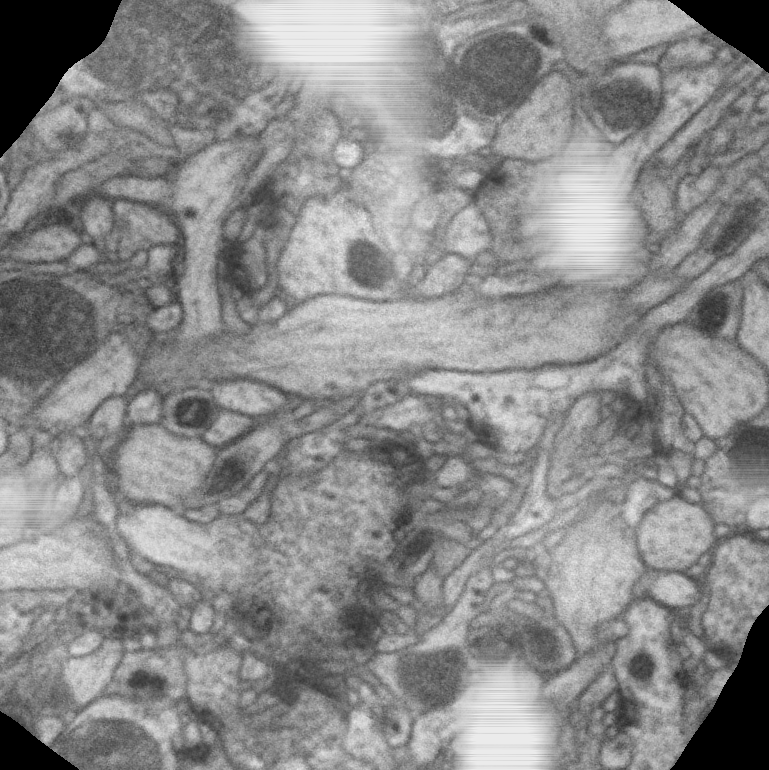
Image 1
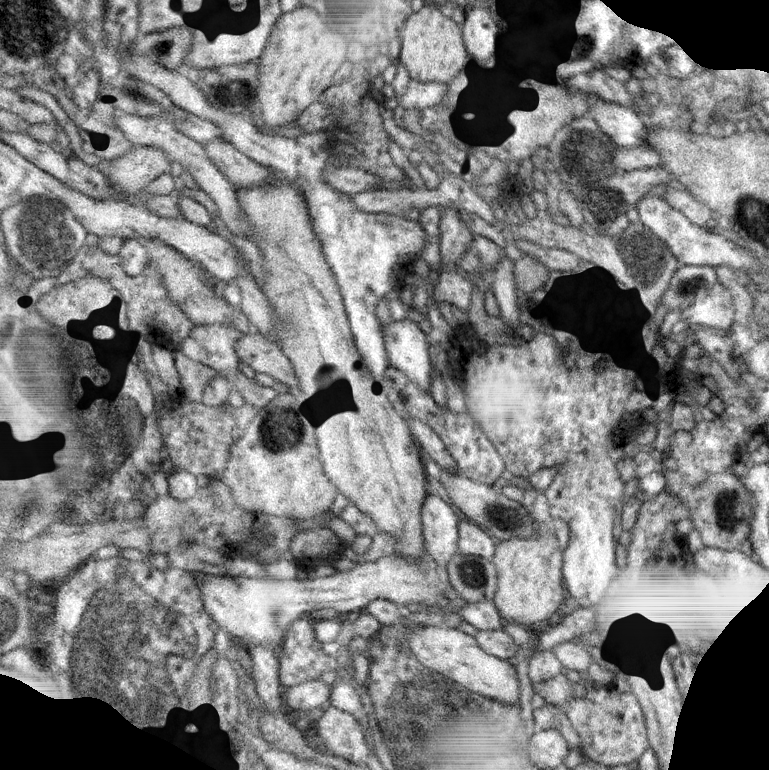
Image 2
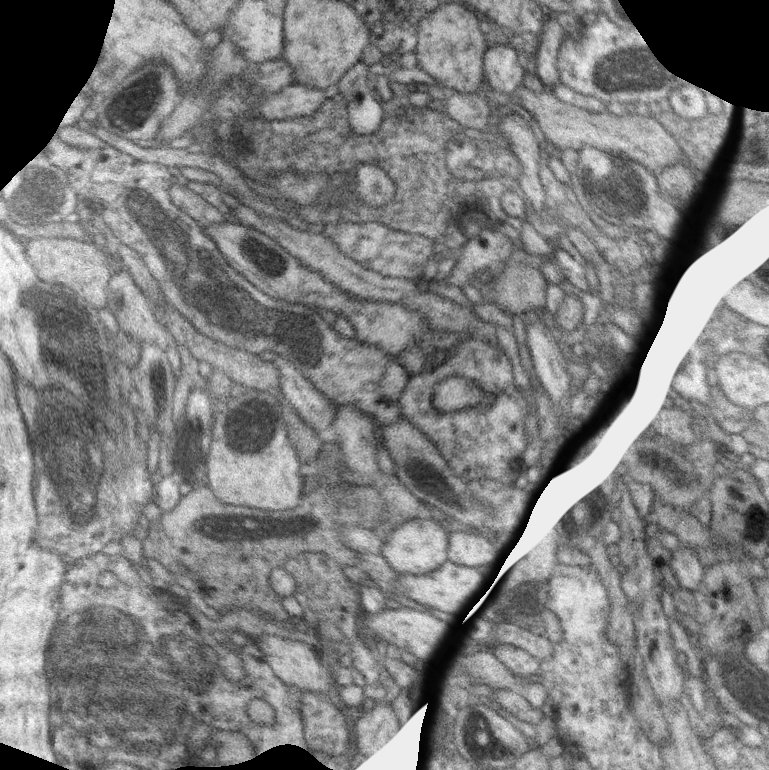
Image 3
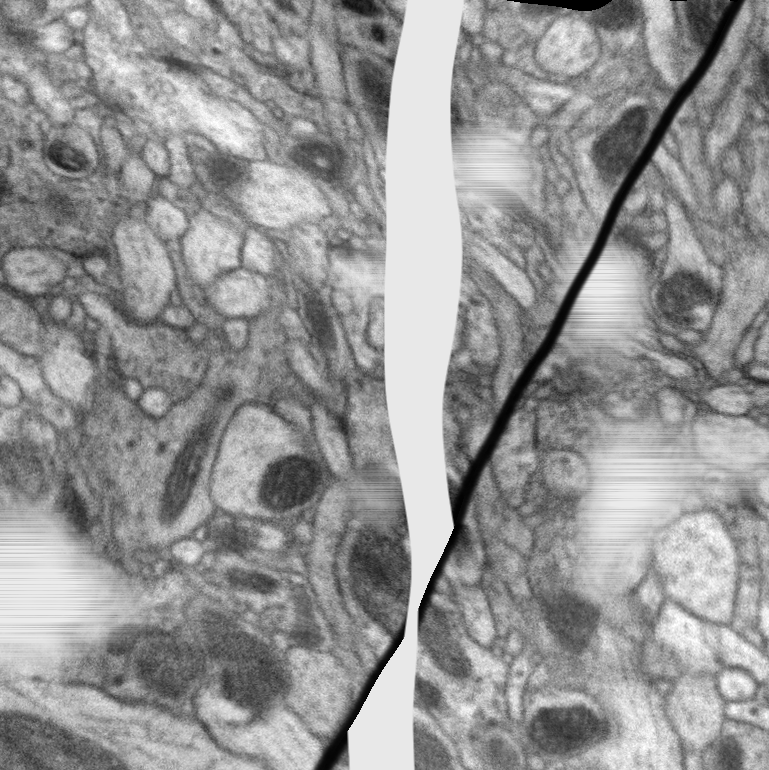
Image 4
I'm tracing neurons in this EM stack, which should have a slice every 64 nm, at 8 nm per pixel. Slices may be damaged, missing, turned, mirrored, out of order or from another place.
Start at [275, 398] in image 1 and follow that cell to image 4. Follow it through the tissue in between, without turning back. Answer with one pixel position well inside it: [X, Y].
[243, 292]

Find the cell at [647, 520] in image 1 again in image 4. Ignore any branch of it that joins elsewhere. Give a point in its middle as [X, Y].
[732, 441]

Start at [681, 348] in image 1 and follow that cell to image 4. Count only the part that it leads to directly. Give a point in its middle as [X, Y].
[696, 559]

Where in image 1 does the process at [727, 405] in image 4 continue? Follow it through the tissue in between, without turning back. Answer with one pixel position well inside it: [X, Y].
[675, 591]

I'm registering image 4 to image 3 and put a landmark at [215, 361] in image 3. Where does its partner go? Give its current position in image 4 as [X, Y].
[319, 544]

